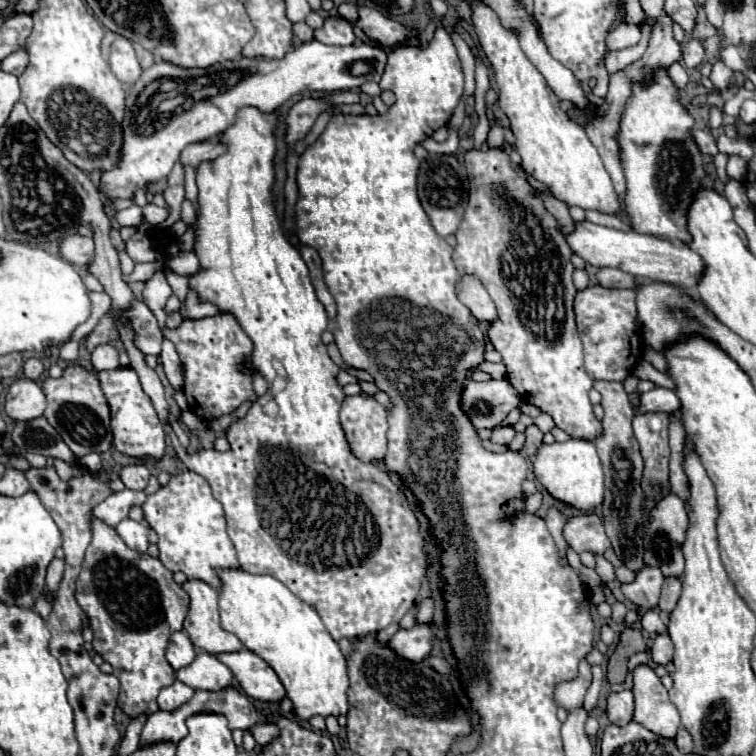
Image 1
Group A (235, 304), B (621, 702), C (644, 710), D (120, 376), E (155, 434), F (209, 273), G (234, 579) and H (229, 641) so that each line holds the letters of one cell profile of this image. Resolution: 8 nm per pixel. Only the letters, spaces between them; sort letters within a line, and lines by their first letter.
A F
B
C
D E
G
H

